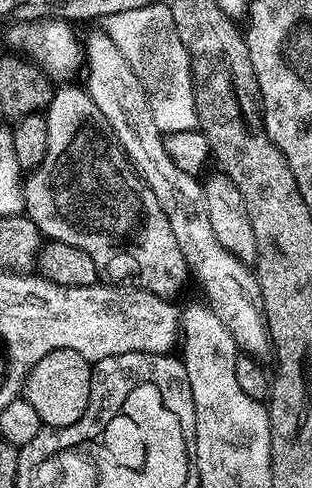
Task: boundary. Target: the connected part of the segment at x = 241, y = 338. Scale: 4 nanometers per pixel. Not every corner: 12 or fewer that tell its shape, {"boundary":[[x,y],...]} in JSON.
{"boundary":[[111,37],[85,42],[92,103],[245,356],[272,346],[243,258],[212,235],[199,178],[168,159]]}

